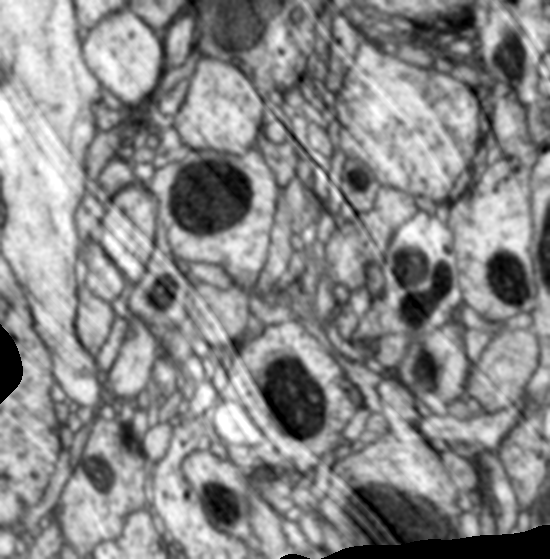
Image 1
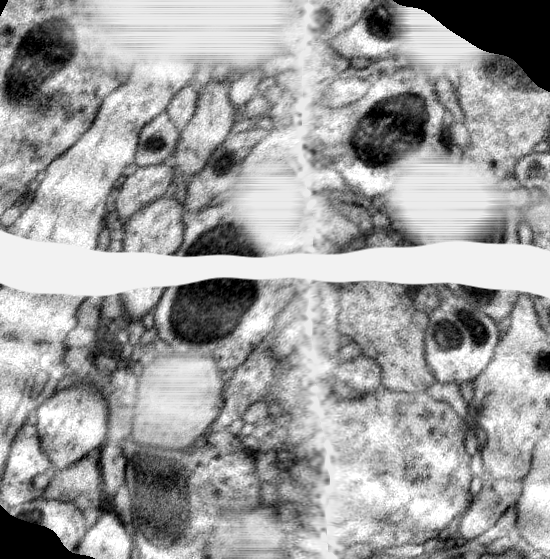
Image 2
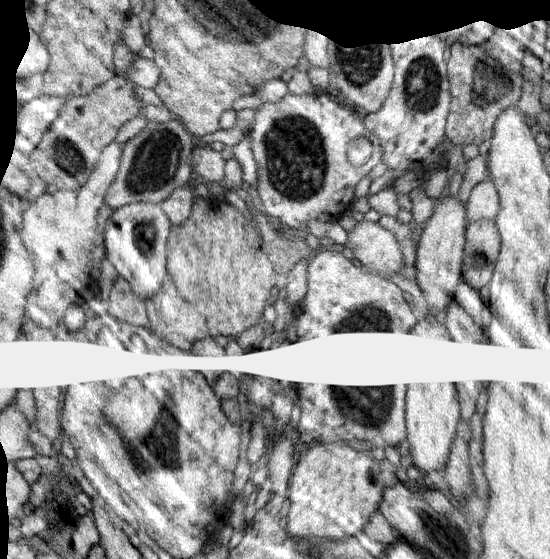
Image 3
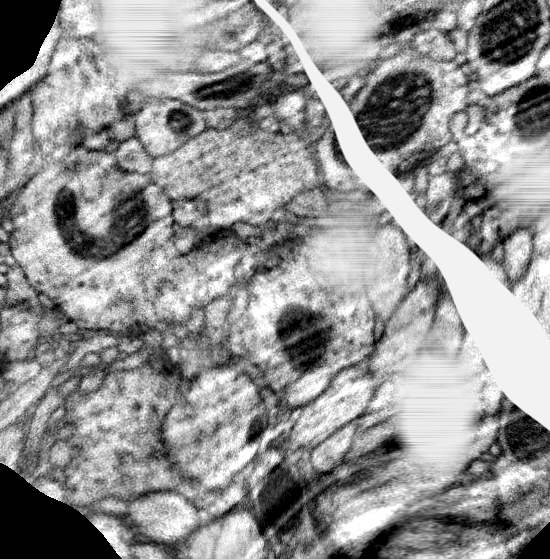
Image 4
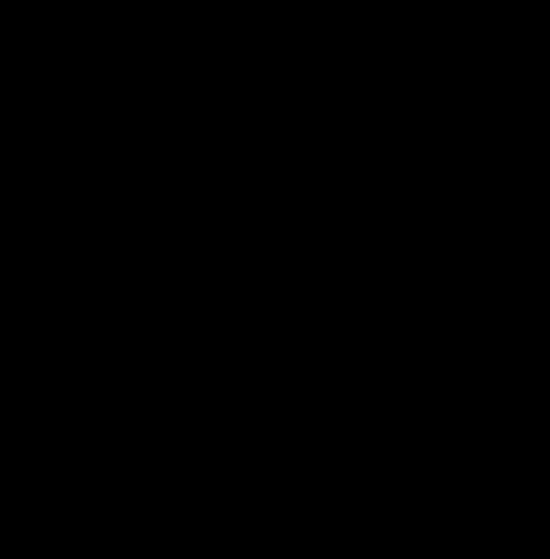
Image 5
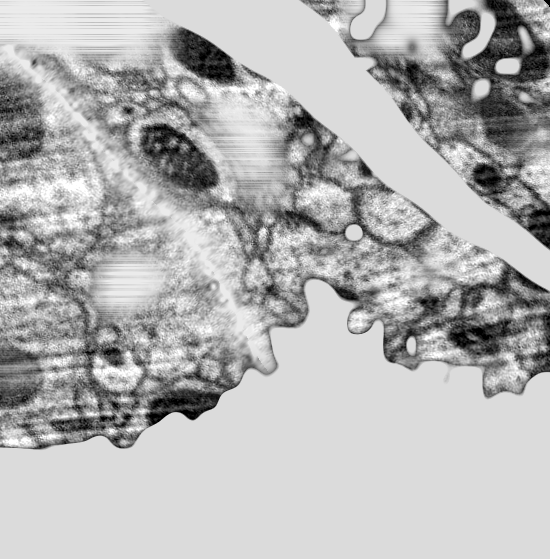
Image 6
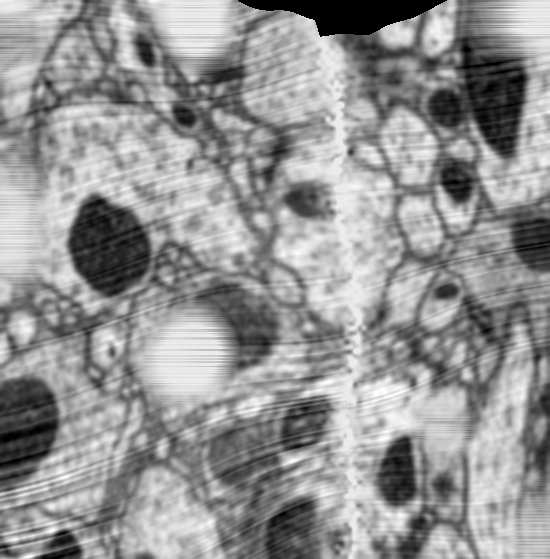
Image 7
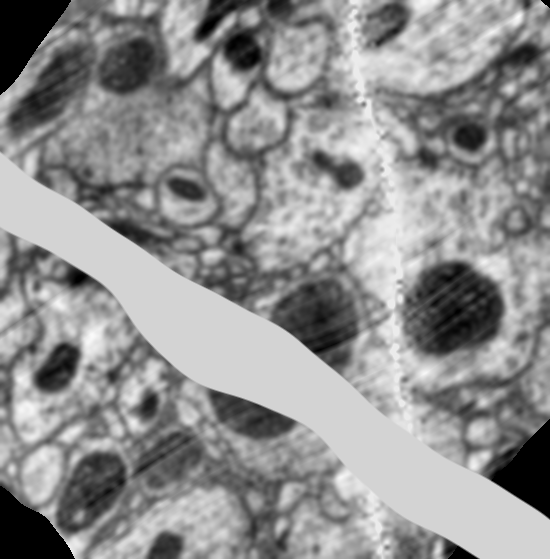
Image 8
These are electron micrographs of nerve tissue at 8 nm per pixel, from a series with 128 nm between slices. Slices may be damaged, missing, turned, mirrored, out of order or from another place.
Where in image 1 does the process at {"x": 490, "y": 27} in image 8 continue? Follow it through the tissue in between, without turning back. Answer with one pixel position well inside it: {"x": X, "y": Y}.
{"x": 223, "y": 112}

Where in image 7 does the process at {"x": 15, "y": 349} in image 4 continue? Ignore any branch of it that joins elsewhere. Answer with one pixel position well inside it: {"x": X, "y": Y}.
{"x": 79, "y": 59}

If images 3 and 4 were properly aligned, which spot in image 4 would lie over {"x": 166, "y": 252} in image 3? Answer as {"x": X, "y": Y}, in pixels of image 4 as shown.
{"x": 187, "y": 142}

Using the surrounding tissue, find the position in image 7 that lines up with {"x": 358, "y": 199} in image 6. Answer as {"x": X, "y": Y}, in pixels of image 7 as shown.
{"x": 424, "y": 288}

